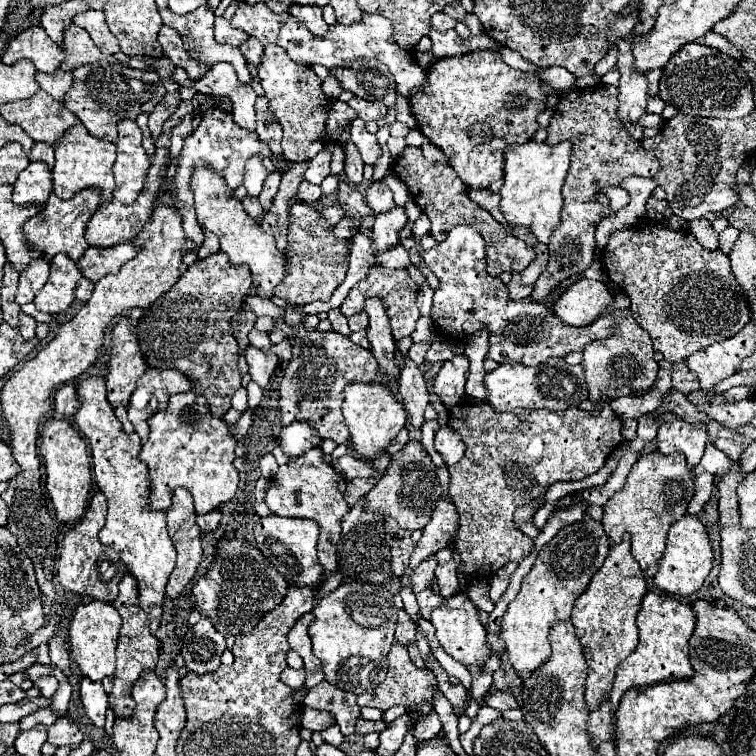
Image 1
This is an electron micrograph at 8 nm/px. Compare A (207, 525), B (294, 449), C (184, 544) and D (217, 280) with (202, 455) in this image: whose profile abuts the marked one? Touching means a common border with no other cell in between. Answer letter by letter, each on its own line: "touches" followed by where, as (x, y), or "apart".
A: touches (207, 512)
B: apart
C: touches (189, 493)
D: touches (207, 403)

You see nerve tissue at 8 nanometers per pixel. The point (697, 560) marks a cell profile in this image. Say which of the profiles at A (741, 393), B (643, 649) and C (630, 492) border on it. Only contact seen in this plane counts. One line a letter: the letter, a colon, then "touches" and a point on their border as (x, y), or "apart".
A: apart
B: touches (665, 593)
C: touches (665, 539)

